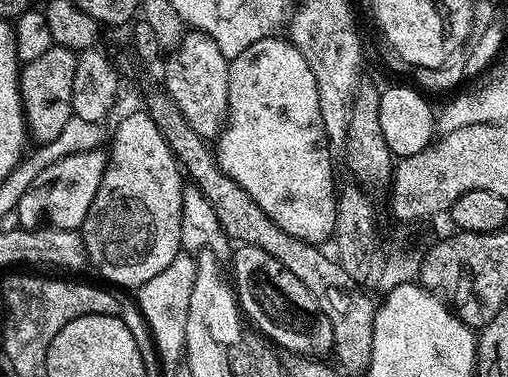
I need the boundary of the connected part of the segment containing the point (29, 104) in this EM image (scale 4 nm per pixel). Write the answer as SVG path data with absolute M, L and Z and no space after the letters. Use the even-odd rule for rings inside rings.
M49 45L44 52L37 54L35 61L24 64L19 71L19 82L21 85L21 106L25 108L25 126L28 134L33 135L39 142L51 145L61 135L66 134L69 119L74 118L73 102L71 101L71 85L75 85L75 65L77 55L66 47Z

